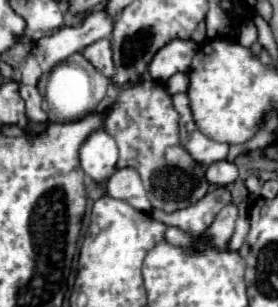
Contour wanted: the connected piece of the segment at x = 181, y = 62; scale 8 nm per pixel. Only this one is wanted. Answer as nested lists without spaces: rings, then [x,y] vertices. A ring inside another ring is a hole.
[[[172,40],[154,56],[150,64],[150,76],[156,82],[166,82],[176,72],[188,72],[196,50],[198,44],[192,40]]]

